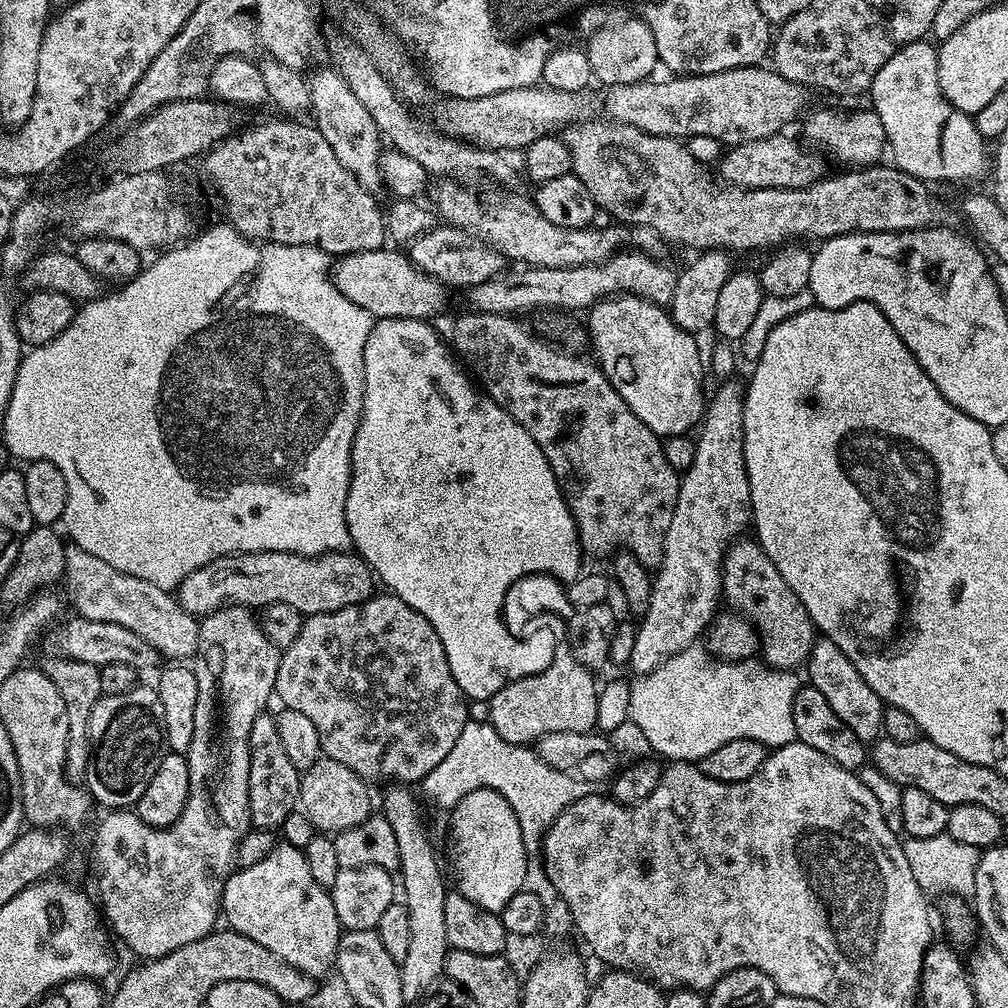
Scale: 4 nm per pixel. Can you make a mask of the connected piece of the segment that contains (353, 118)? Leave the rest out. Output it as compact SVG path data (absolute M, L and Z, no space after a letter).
M333 67L320 68L313 76L307 77L310 90L311 119L314 127L330 142L330 150L334 150L338 162L354 174L360 185L368 192L379 193L382 188L380 179L380 153L382 151L382 137L378 126L374 126L374 118L370 118L370 110L358 102L358 98L346 86L346 82Z

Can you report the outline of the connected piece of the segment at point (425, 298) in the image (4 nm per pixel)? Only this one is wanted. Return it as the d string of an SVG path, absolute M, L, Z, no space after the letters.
M385 246L378 250L352 252L331 265L332 285L354 306L362 306L376 320L410 318L431 321L448 304L449 289L441 280L418 270L403 251Z

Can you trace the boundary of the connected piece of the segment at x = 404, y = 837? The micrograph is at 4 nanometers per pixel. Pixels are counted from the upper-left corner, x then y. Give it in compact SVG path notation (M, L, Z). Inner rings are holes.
M388 786L384 792L382 814L398 838L398 884L402 889L402 903L410 914L410 954L399 961L402 978L402 998L406 1002L419 1001L428 987L435 985L444 976L444 959L450 951L446 938L446 898L449 889L444 888L444 876L432 849L432 840L424 829L420 817L420 804L413 789L408 786Z

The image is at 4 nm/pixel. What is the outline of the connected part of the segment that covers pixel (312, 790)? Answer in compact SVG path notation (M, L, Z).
M321 758L314 762L314 766L303 769L298 804L306 818L310 818L310 822L316 827L317 833L345 832L350 826L358 826L358 822L373 815L372 796L368 793L368 788L365 780L354 774L354 770L342 766L342 762Z

